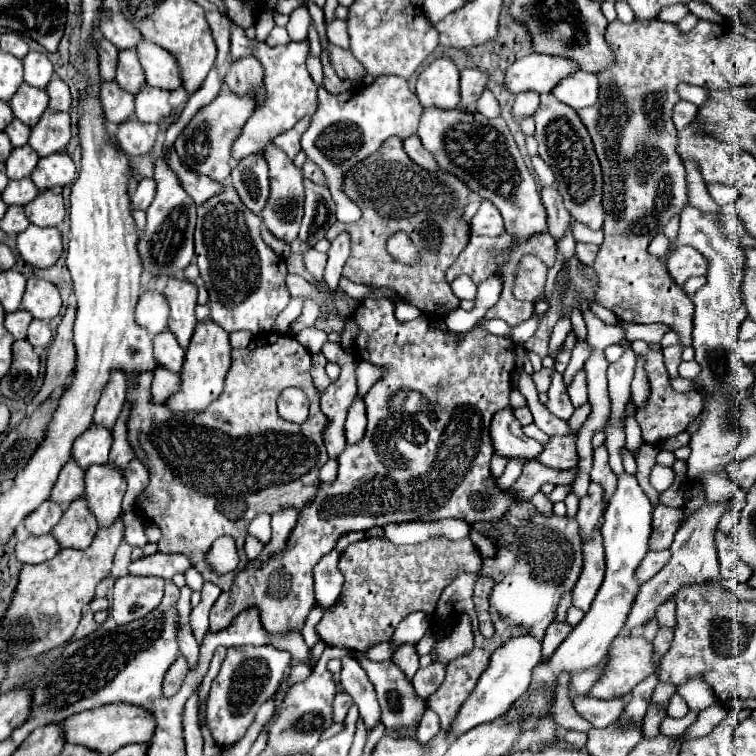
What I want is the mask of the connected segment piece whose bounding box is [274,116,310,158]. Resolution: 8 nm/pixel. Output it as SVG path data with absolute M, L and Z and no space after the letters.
M310 116L298 120L298 122L294 124L294 128L290 128L290 130L278 134L278 136L274 138L274 144L276 144L278 148L282 148L288 158L294 158L294 156L300 152L300 136L302 136L304 130L308 128L308 124L310 124Z

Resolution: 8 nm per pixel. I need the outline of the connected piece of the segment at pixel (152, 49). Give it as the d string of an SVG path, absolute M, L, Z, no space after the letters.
M144 40L138 48L140 64L146 72L146 82L154 88L164 88L164 90L176 90L182 88L182 76L178 72L178 60L170 56L164 48L152 44L150 40Z

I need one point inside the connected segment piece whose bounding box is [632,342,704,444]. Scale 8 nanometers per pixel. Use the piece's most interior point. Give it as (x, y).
(666, 413)

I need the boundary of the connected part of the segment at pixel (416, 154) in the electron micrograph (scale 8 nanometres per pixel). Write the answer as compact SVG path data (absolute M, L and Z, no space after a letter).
M408 136L406 140L404 140L404 150L406 150L406 154L416 162L416 164L420 164L420 166L424 166L424 168L432 168L432 170L436 170L438 168L438 164L434 162L434 158L430 158L430 152L426 152L424 150L424 146L420 144L420 138L418 136Z

